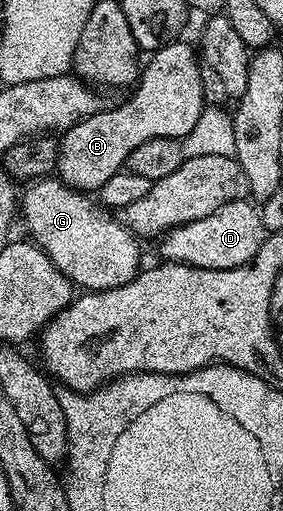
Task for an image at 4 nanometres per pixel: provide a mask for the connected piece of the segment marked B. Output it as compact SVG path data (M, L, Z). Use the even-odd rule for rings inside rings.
M182 41L169 42L167 46L162 46L149 55L150 63L147 66L145 63L141 67L140 77L132 90L134 95L127 102L112 110L103 108L61 135L58 143L56 174L65 186L71 186L72 189L79 192L96 192L111 176L125 167L128 156L132 156L133 150L140 148L144 140L153 138L181 140L190 135L192 128L196 128L196 120L200 120L204 109L204 101L202 102L203 67L200 65L200 58L195 47L193 50L188 43Z

